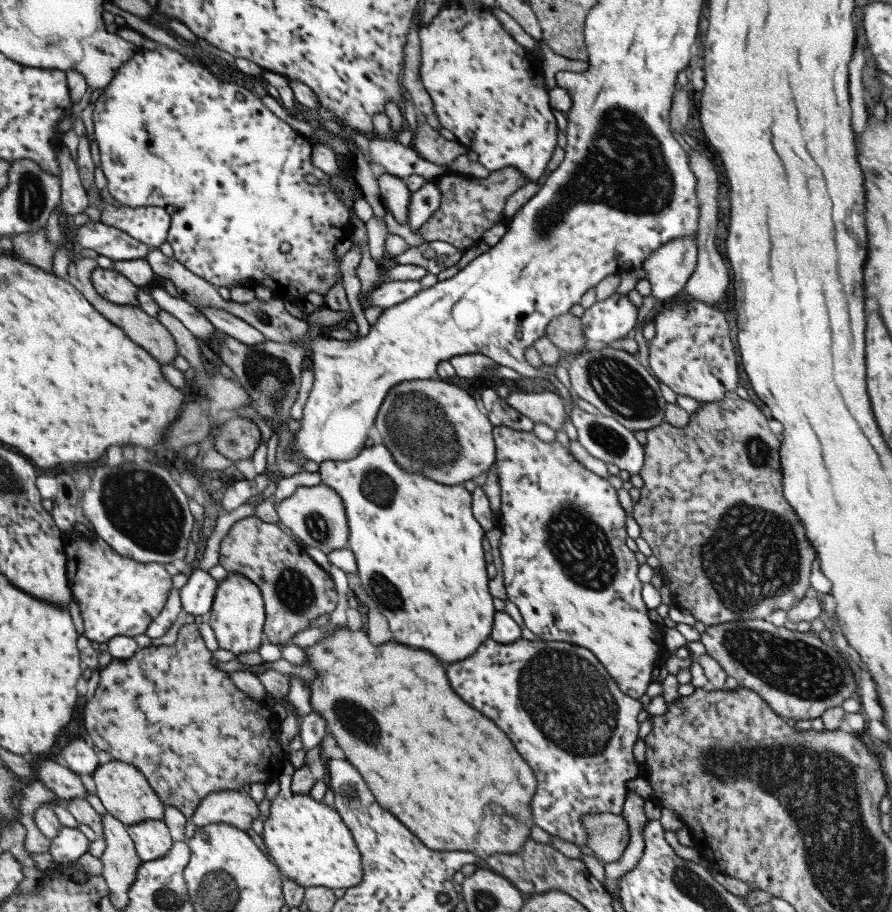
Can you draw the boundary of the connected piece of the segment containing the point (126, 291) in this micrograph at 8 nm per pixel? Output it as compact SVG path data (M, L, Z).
M95 268L89 276L91 286L95 288L95 294L115 306L135 306L139 308L139 288L125 280L125 276L121 276L115 270L103 270L103 268Z

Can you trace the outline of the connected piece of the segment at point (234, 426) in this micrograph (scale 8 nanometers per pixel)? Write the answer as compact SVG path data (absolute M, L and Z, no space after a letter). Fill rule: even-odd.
M235 418L219 424L217 432L213 434L213 442L219 454L237 462L237 460L253 458L253 452L261 444L261 438L253 422Z

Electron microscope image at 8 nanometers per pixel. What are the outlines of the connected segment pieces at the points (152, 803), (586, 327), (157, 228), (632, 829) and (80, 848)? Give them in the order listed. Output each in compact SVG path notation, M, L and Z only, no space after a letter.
M115 760L101 764L93 772L93 784L95 784L95 796L101 800L105 810L113 818L121 820L123 824L137 824L137 822L145 822L145 820L163 820L163 816L165 816L163 802L155 796L151 786L143 778L143 774L131 764L121 764Z
M611 294L603 302L595 302L581 316L583 334L593 342L613 342L617 338L629 338L637 320L637 308L627 296Z
M101 198L101 218L105 226L113 226L119 232L127 234L129 238L135 238L137 242L145 244L147 248L159 248L165 238L167 238L167 228L169 228L169 214L163 208L129 208L125 204L109 204Z
M627 790L627 796L625 796L625 804L623 804L623 812L621 816L627 820L627 826L629 826L629 844L625 848L625 852L621 854L621 858L617 862L609 862L605 864L605 888L607 892L613 896L613 886L615 886L615 880L619 876L623 876L627 870L631 870L637 860L641 858L643 854L643 838L641 838L641 830L643 826L647 824L647 816L643 814L645 812L645 800Z
M61 828L61 832L51 840L49 856L53 858L55 866L73 866L83 854L87 854L91 842L75 830L75 828Z

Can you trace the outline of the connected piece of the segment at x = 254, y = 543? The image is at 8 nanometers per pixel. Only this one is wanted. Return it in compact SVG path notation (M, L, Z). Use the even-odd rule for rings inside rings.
M249 516L243 520L237 520L229 532L223 536L223 540L219 542L219 564L229 572L229 574L237 574L243 576L247 580L251 580L253 584L257 584L257 588L261 590L263 596L263 604L265 604L265 624L263 624L263 642L267 644L275 644L279 648L287 646L289 642L293 642L293 638L301 632L305 632L309 628L309 624L313 620L317 620L319 616L325 614L325 618L337 608L337 586L333 582L333 578L329 576L329 572L325 572L321 566L317 566L305 552L301 546L297 546L289 532L283 530L277 524L267 524L261 522L257 516Z

